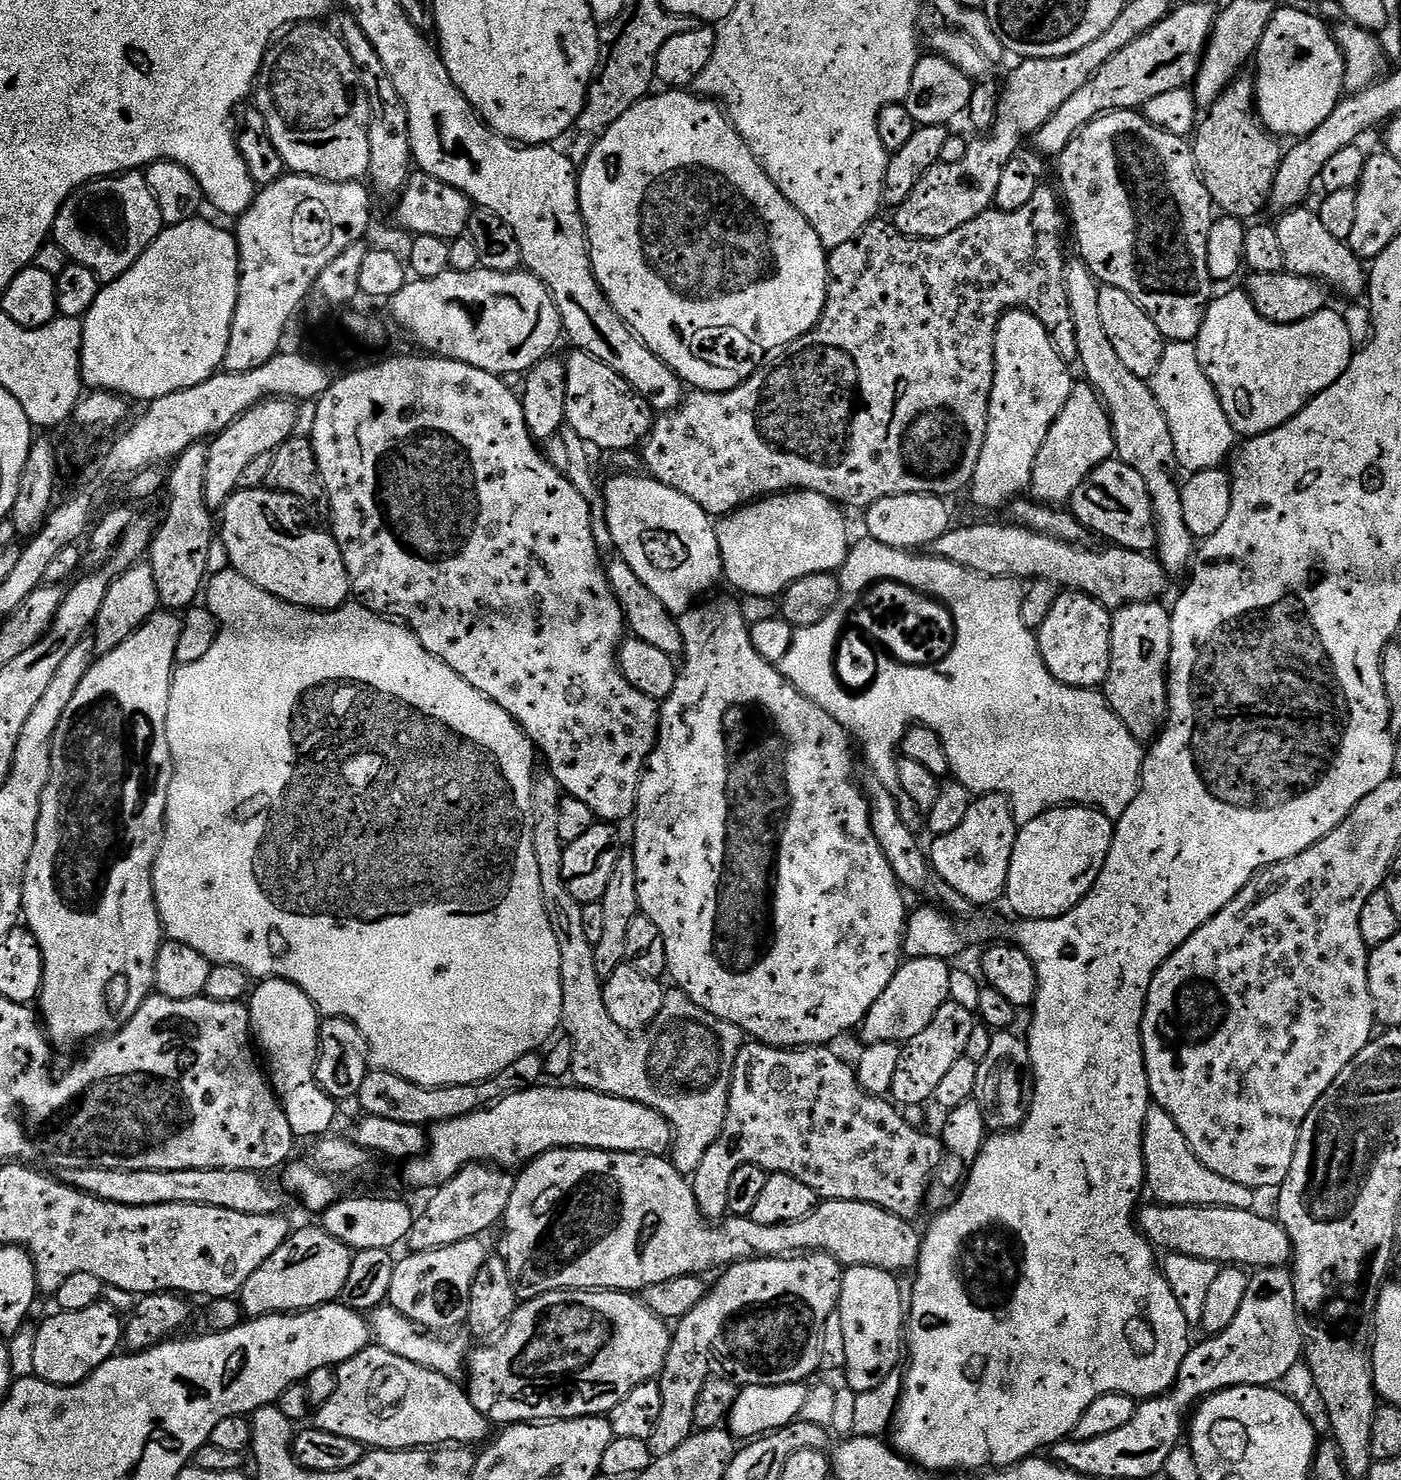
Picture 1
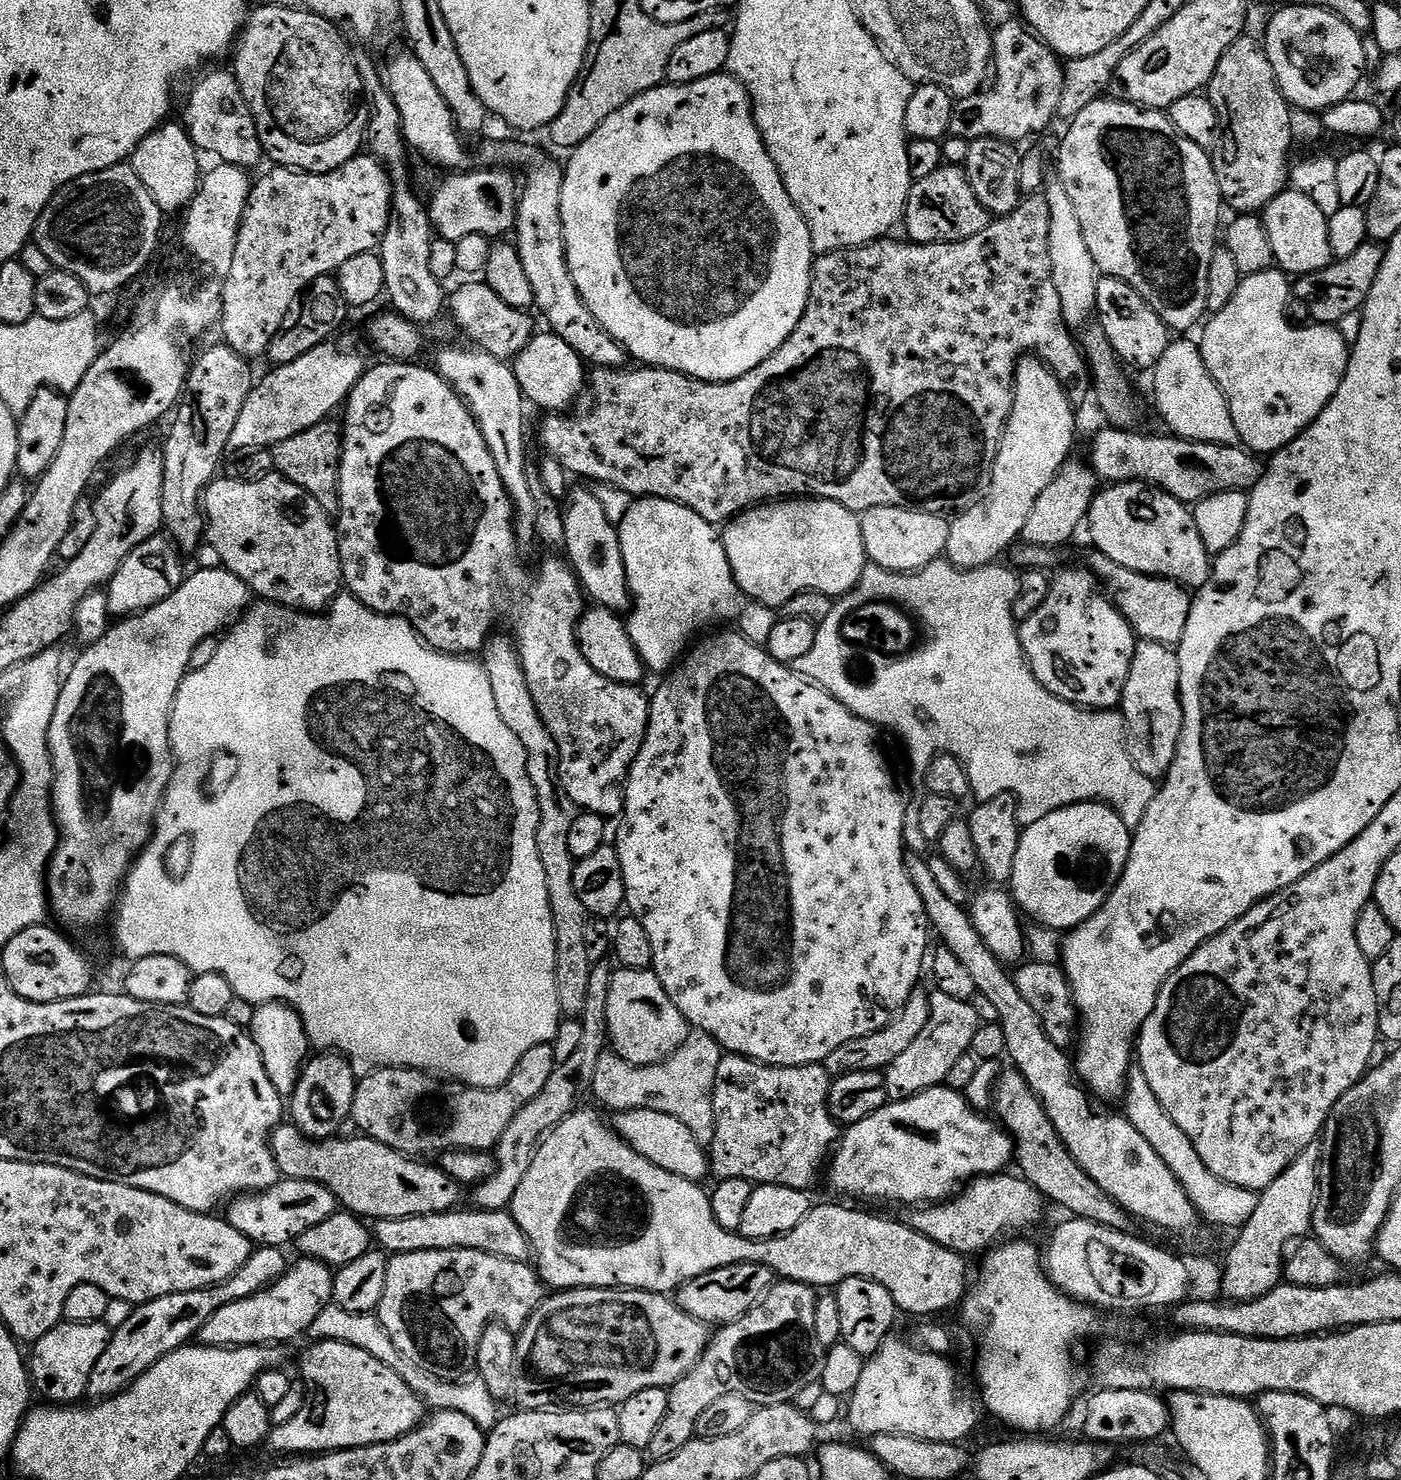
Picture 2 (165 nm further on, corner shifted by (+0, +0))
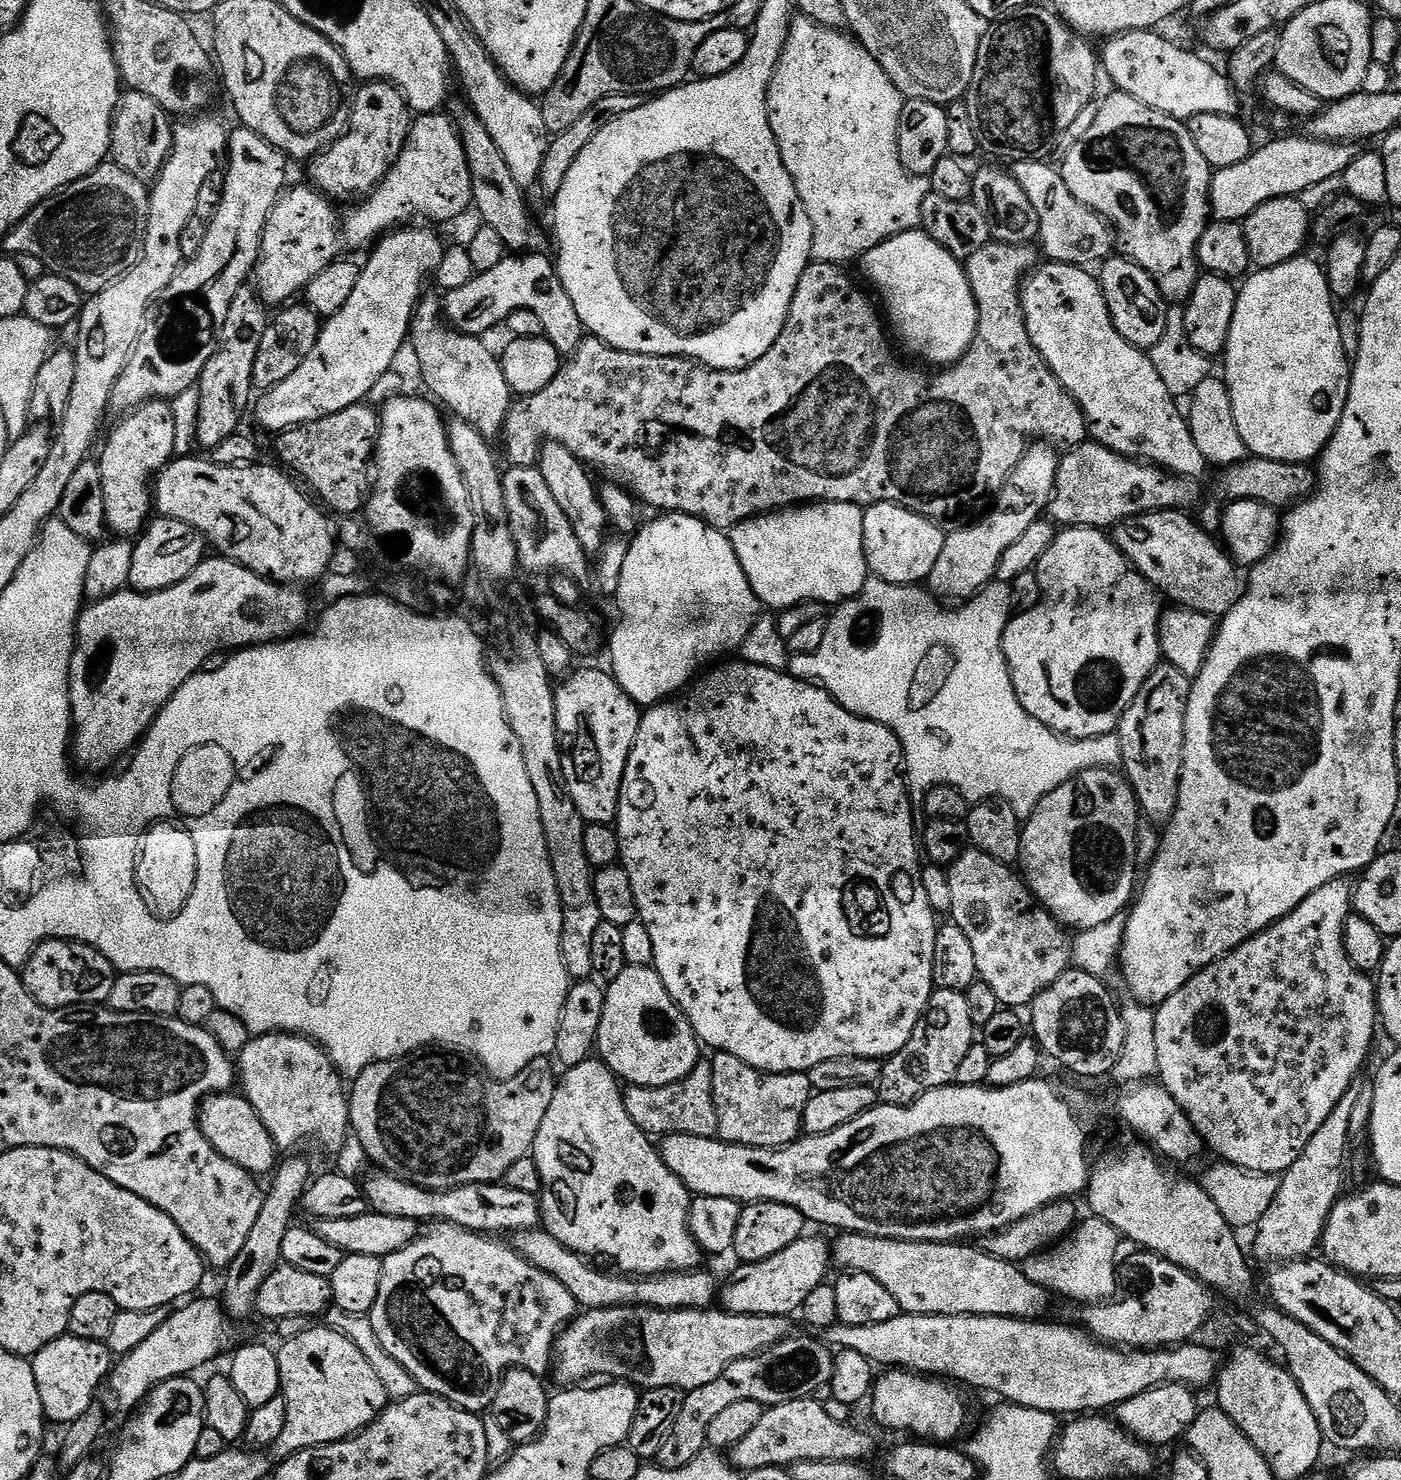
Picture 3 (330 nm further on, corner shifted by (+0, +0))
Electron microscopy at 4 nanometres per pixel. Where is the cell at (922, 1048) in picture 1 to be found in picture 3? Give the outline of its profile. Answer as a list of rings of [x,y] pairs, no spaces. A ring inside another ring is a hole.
[[[935,989],[914,1030],[910,1042],[898,1054],[883,1061],[878,1081],[878,1096],[885,1104],[905,1108],[922,1094],[935,1088],[947,1088],[958,1074],[958,1065],[964,1060],[970,1046],[977,1039],[978,1030],[970,1022],[970,1009],[962,992]]]

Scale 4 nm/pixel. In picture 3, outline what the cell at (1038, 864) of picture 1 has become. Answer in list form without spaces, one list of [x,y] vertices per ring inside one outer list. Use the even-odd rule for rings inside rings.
[[[1091,768],[1079,772],[1074,778],[1046,794],[1046,798],[1038,802],[1032,815],[1023,821],[1018,861],[1019,867],[1024,867],[1023,879],[1032,889],[1037,901],[1061,925],[1072,930],[1102,926],[1102,922],[1110,922],[1110,918],[1121,915],[1133,903],[1134,893],[1138,888],[1136,835],[1141,823],[1136,792],[1119,771]]]

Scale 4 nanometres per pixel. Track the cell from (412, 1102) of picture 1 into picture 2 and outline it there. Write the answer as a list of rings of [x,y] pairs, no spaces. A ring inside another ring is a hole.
[[[551,1044],[534,1046],[534,1050],[526,1050],[526,1054],[522,1054],[522,1062],[518,1062],[514,1074],[510,1074],[510,1078],[500,1088],[456,1086],[453,1092],[448,1092],[445,1096],[445,1081],[435,1075],[414,1068],[379,1068],[357,1083],[350,1118],[368,1139],[382,1142],[413,1158],[428,1158],[431,1157],[428,1156],[431,1152],[443,1154],[457,1148],[487,1152],[495,1149],[496,1143],[500,1141],[502,1134],[506,1134],[506,1128],[510,1126],[510,1122],[514,1122],[514,1116],[522,1110],[522,1106],[526,1106],[526,1102],[534,1102],[534,1098],[542,1094],[556,1065]]]

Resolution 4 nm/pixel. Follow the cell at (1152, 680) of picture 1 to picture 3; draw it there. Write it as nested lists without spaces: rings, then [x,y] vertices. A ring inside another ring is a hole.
[[[1161,662],[1146,678],[1142,690],[1130,702],[1120,720],[1118,735],[1122,746],[1122,772],[1136,792],[1140,815],[1147,823],[1167,826],[1174,818],[1184,757],[1186,706],[1192,680],[1173,664]]]

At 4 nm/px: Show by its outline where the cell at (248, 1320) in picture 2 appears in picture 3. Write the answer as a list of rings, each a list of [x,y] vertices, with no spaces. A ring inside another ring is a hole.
[[[189,1299],[180,1306],[185,1308],[177,1307],[177,1312],[169,1314],[160,1323],[158,1330],[150,1334],[150,1338],[146,1338],[133,1352],[127,1352],[125,1356],[119,1357],[118,1363],[110,1373],[112,1388],[105,1387],[102,1392],[102,1408],[105,1413],[113,1412],[116,1416],[127,1417],[135,1413],[149,1392],[162,1382],[172,1380],[176,1376],[188,1376],[195,1368],[218,1359],[223,1352],[231,1353],[237,1347],[237,1325],[224,1311],[221,1301],[196,1299]]]

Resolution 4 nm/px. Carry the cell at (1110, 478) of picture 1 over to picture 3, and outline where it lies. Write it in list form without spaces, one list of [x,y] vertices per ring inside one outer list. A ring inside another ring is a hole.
[[[1169,510],[1166,512],[1143,512],[1140,516],[1132,516],[1129,520],[1125,520],[1123,524],[1116,525],[1114,529],[1114,539],[1116,545],[1122,550],[1122,554],[1126,554],[1126,558],[1134,565],[1142,575],[1145,576],[1149,582],[1156,587],[1157,592],[1160,593],[1161,597],[1167,598],[1168,596],[1172,599],[1171,603],[1173,605],[1179,606],[1181,608],[1189,608],[1190,610],[1198,610],[1202,614],[1213,618],[1222,618],[1227,614],[1230,609],[1240,601],[1242,595],[1242,576],[1239,576],[1236,571],[1238,571],[1237,565],[1234,563],[1231,556],[1228,555],[1227,551],[1219,543],[1216,544],[1211,535],[1205,532],[1203,528],[1200,527],[1199,523],[1195,519],[1192,520],[1188,517],[1189,513],[1184,510]]]

